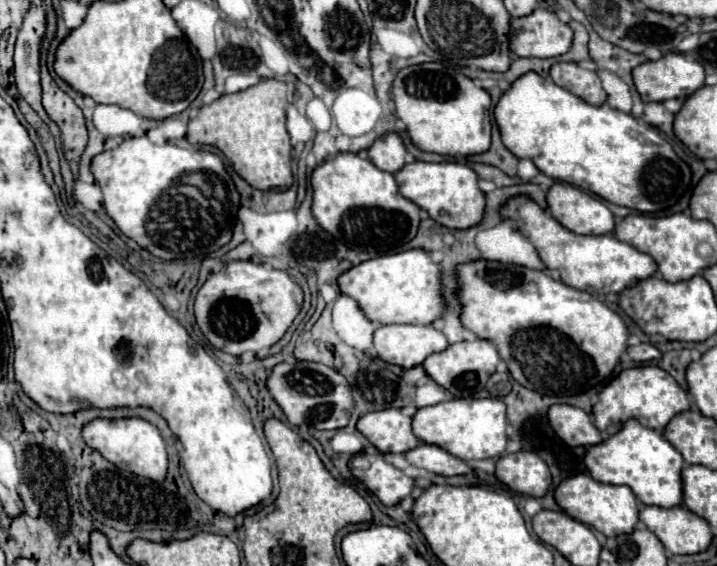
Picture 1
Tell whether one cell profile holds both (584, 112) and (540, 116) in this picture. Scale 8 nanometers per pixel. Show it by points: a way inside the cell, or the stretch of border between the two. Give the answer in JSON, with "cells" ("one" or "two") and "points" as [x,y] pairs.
{"cells":"one","points":[[562,113]]}

